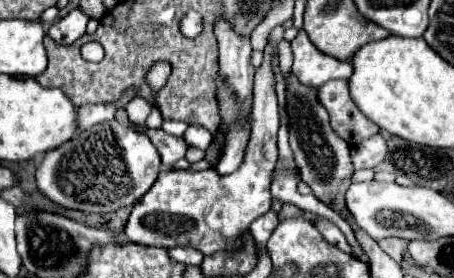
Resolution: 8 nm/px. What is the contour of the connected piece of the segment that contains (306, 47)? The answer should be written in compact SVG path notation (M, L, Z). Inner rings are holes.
M301 29L291 41L293 45L293 75L303 81L303 85L319 87L331 79L349 79L353 75L353 65L349 61L339 61L331 55L321 53L307 33Z

